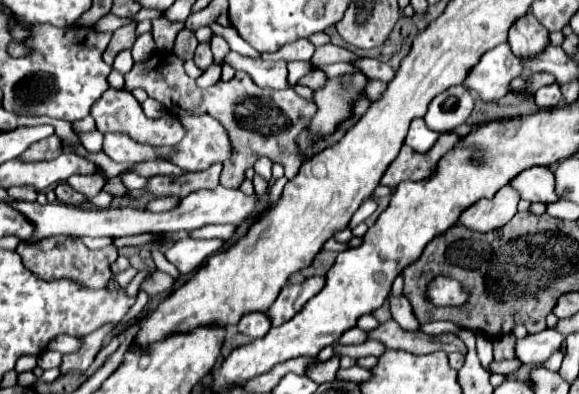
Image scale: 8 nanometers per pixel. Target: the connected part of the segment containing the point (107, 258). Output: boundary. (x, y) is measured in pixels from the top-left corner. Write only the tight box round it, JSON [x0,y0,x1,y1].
[16,234,118,288]

